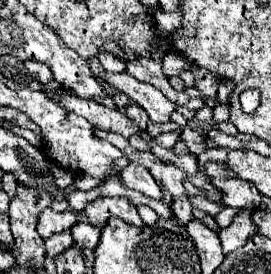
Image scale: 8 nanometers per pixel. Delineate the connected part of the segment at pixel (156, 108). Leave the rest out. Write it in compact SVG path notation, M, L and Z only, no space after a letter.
M96 57L90 59L90 69L94 77L106 81L114 89L122 91L132 103L140 105L150 115L150 121L156 121L156 123L170 121L170 115L176 111L176 105L168 101L156 87L142 83L128 73L106 73Z

